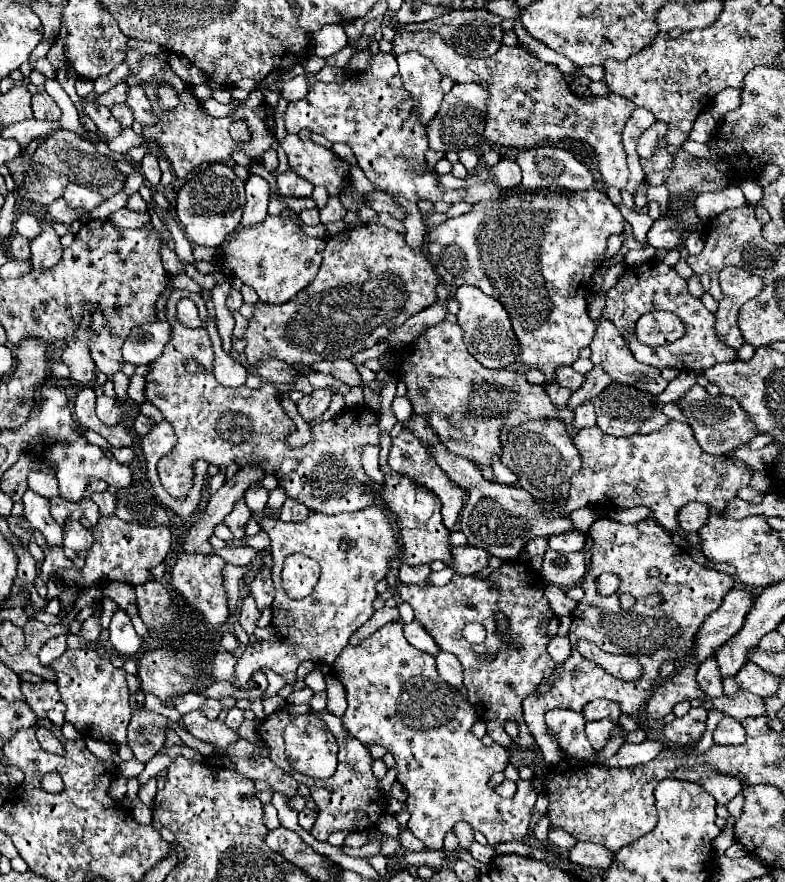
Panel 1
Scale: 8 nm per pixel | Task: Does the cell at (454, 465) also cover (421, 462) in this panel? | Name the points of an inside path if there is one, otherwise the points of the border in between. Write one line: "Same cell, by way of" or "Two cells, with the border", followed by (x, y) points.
Two cells, with the border (415, 436), (430, 448), (431, 457), (436, 459), (438, 466), (448, 475), (448, 478), (451, 478), (452, 482), (455, 482), (465, 491)

